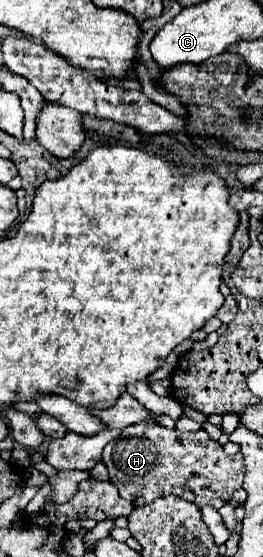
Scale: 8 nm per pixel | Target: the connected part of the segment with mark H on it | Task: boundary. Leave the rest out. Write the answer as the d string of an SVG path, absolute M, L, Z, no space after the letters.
M140 421L126 427L118 439L104 447L102 461L106 463L110 481L118 487L120 495L136 507L172 493L198 507L212 505L214 509L220 509L228 503L232 493L242 487L246 475L244 455L226 455L224 447L208 437L206 429L184 433L176 427L168 429L154 421Z

